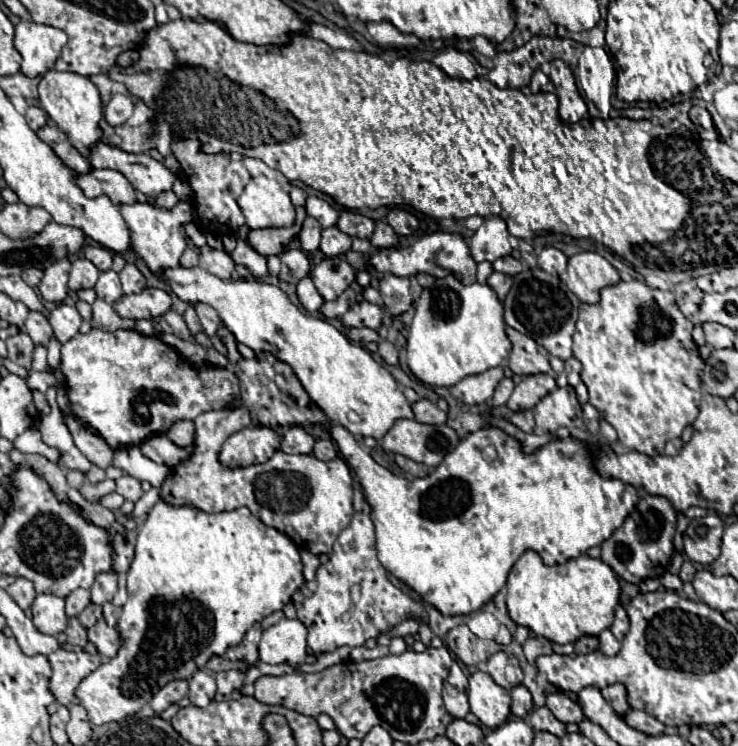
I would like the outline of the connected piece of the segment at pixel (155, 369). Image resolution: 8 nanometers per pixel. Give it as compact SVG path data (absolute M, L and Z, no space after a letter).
M91 329L89 333L77 333L61 347L61 373L67 383L67 397L71 413L87 427L97 431L111 449L121 445L141 445L149 435L165 433L175 421L195 419L199 413L223 409L231 399L239 397L237 377L219 367L191 367L173 347L165 345L157 337L147 337L137 331L101 331Z

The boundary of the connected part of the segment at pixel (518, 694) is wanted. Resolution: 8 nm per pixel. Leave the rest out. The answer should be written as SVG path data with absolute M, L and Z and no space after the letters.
M517 685L511 689L511 697L513 697L513 703L511 703L511 713L517 715L517 717L527 717L529 711L533 709L533 699L531 699L531 693L527 691L525 685Z

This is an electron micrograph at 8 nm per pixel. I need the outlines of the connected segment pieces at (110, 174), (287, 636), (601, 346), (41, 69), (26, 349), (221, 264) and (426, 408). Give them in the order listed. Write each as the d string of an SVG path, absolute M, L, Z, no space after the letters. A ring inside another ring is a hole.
M93 169L87 175L79 175L77 185L83 189L87 197L107 195L115 205L129 205L137 201L135 189L119 171Z
M283 617L277 625L269 627L261 635L259 659L263 663L289 663L299 665L307 655L307 629L297 619Z
M633 279L629 283L621 281L619 285L601 289L601 301L597 305L583 303L579 307L577 329L573 335L573 357L583 365L581 379L589 389L589 403L601 413L601 417L615 427L619 443L627 449L647 453L649 457L661 455L669 439L681 437L687 425L693 425L699 414L699 393L691 389L687 377L695 377L695 383L701 385L703 359L697 345L691 341L691 333L685 333L681 327L683 321L673 321L669 311L663 311L655 301L655 291L645 283ZM651 313L661 317L657 325L657 335L651 335Z
M29 19L15 27L15 49L21 53L21 71L27 77L41 77L61 55L67 35L51 25L37 25Z
M19 331L17 335L7 337L5 345L7 345L7 351L9 351L9 359L13 363L17 363L17 365L21 365L25 369L31 367L31 355L33 355L35 345L33 345L33 341L29 339L27 333Z
M209 245L199 249L199 265L223 281L229 281L233 269L235 269L233 259L225 251L211 249Z
M421 399L421 401L413 403L413 413L415 413L417 421L429 423L429 425L443 425L447 421L447 415L427 399Z

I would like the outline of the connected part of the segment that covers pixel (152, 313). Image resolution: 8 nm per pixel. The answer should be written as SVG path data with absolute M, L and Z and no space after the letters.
M147 287L139 295L125 295L121 301L113 303L113 309L119 317L127 319L157 319L159 315L171 309L171 297L161 291Z

